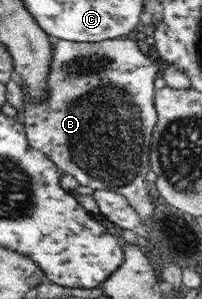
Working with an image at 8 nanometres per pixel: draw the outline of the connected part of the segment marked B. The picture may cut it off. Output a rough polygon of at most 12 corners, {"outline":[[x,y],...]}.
{"outline":[[58,39],[33,147],[151,219],[157,59]]}

